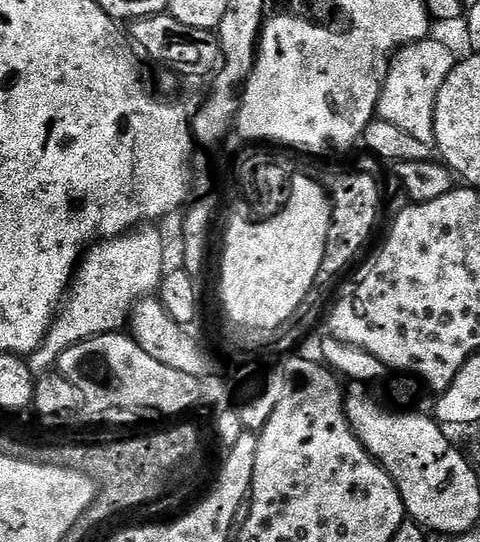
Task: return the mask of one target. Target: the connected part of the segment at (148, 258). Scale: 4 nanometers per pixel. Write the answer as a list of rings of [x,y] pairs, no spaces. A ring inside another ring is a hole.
[[[145,224],[118,238],[97,241],[83,255],[72,279],[70,293],[62,309],[52,319],[52,327],[44,343],[26,361],[33,375],[44,376],[56,361],[74,344],[99,334],[115,334],[129,321],[133,306],[142,298],[155,295],[164,278],[162,236],[155,225]]]

